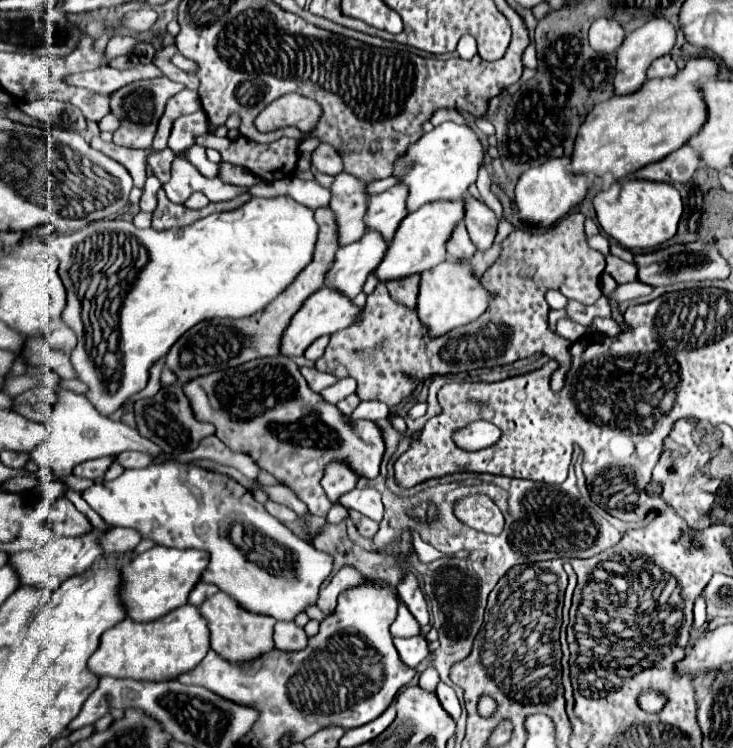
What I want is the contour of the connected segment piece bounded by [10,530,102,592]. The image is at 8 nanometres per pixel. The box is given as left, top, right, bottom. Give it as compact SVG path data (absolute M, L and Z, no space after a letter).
M92 530L84 538L52 538L46 546L30 550L30 552L16 552L10 556L10 566L14 566L20 586L32 586L38 590L58 590L60 584L72 576L82 574L82 570L90 568L92 562L102 554L98 548L98 538L102 532Z

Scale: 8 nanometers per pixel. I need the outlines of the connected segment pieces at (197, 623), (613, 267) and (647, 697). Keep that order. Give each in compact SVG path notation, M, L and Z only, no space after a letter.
M184 604L174 612L146 624L134 620L122 620L114 628L106 630L100 638L98 650L88 660L88 668L96 676L132 678L132 680L176 680L180 674L194 670L208 652L208 626L198 608Z
M606 256L605 272L608 272L618 284L624 284L624 282L632 282L638 278L638 268L630 262L620 260L616 256Z
M646 692L638 698L638 704L642 710L648 710L648 712L658 712L662 710L664 706L664 696L660 692Z

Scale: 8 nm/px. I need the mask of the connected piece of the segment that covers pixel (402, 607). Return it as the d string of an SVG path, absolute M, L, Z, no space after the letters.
M398 598L398 614L390 627L390 632L393 637L409 638L422 636L425 639L422 630L420 630L420 624L414 620L414 616L410 614L410 610L406 608L406 604L400 598Z

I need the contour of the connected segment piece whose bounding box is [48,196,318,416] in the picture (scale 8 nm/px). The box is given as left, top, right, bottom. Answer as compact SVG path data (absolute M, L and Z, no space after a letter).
M284 196L272 198L272 200L252 198L246 206L240 206L232 212L210 214L184 228L140 230L130 222L122 222L122 226L116 228L116 232L118 230L124 230L126 234L136 236L138 242L142 246L146 246L150 262L140 270L136 284L132 284L132 288L124 296L124 302L120 308L120 342L118 342L122 368L118 372L108 372L108 376L104 372L96 372L96 364L90 359L90 354L86 350L85 330L81 318L81 299L68 276L68 270L74 262L74 248L78 246L78 242L86 240L86 228L74 232L70 236L52 236L48 240L50 248L56 252L56 256L60 260L58 274L67 292L67 304L62 313L62 319L78 336L76 348L70 350L70 362L76 370L78 380L88 386L84 396L104 416L112 414L114 410L118 410L124 404L124 400L128 400L130 396L134 396L146 388L150 368L154 366L154 362L164 358L168 354L170 346L194 324L198 324L202 320L212 320L212 318L252 316L254 312L262 310L270 300L274 300L274 296L278 296L294 280L294 276L312 260L312 252L314 252L314 244L316 244L316 236L318 236L314 212L290 198L284 198Z

